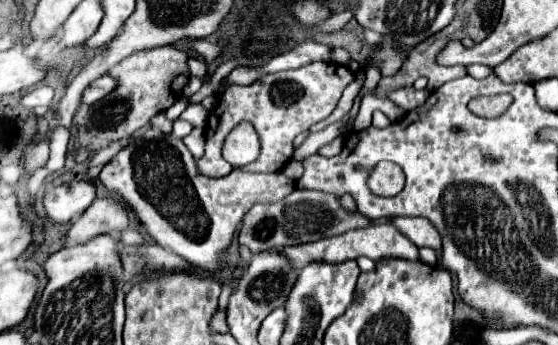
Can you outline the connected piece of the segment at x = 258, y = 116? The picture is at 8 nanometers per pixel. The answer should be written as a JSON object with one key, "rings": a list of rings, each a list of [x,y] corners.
{"rings":[[[312,62],[308,66],[276,72],[274,78],[262,78],[256,80],[250,86],[236,86],[226,84],[224,92],[218,96],[216,108],[210,112],[204,136],[206,136],[206,150],[204,156],[196,162],[200,174],[208,178],[222,178],[228,176],[234,168],[222,158],[220,148],[228,132],[240,122],[248,120],[256,132],[262,138],[262,150],[258,160],[252,164],[246,164],[242,170],[246,172],[278,172],[284,168],[284,164],[292,156],[294,138],[302,132],[306,132],[312,124],[328,118],[332,110],[336,108],[342,90],[346,84],[352,82],[352,72],[344,68],[344,64],[324,64],[324,62]]]}

